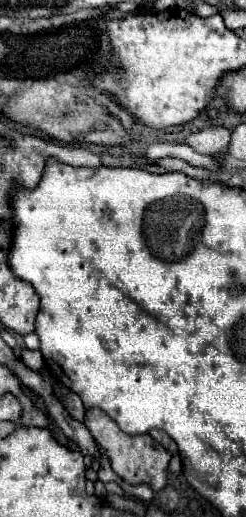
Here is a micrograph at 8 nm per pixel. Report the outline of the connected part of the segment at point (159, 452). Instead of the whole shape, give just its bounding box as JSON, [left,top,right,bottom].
[85,408,171,492]

